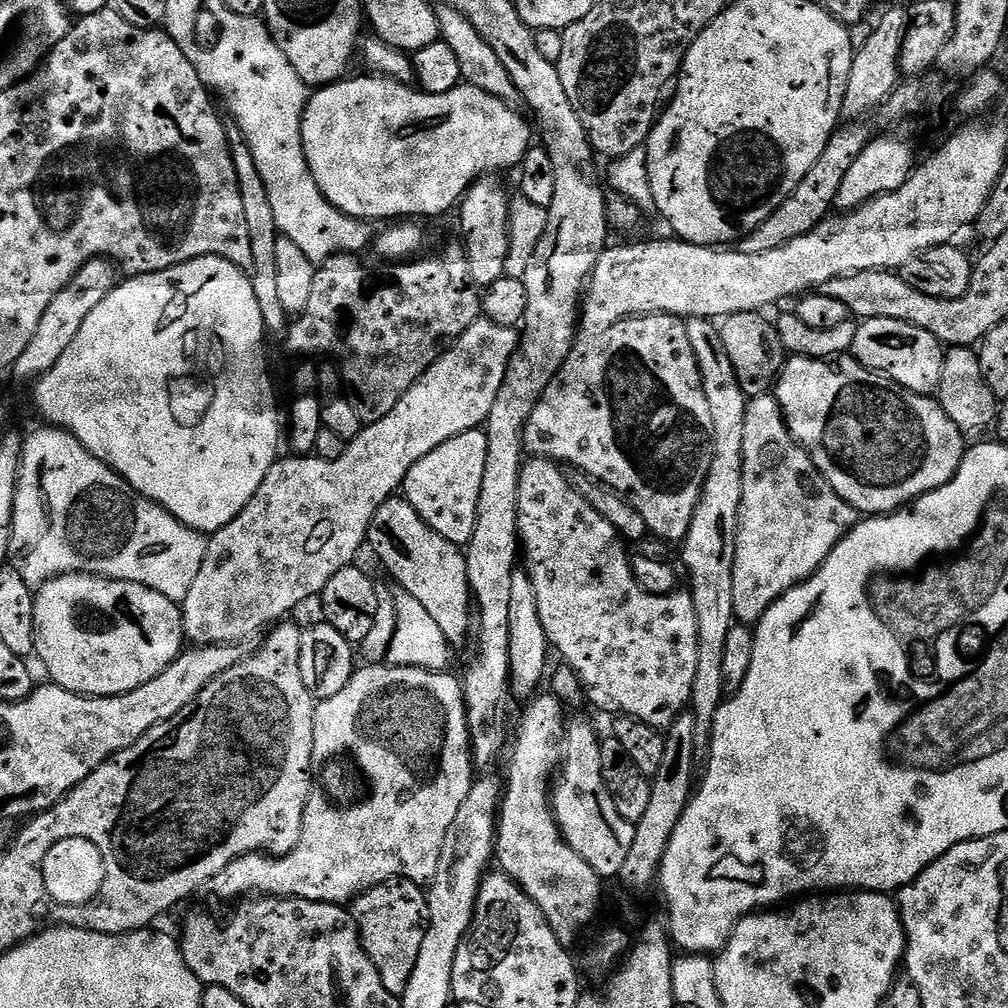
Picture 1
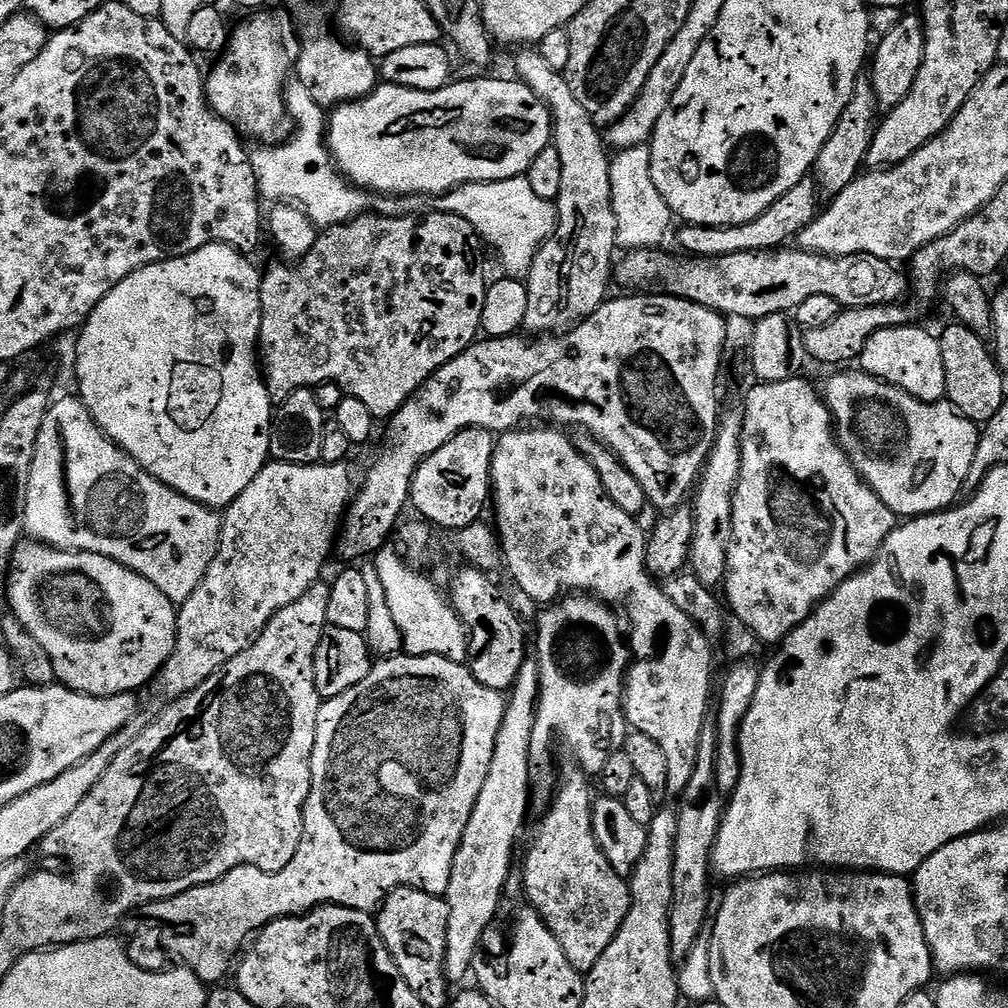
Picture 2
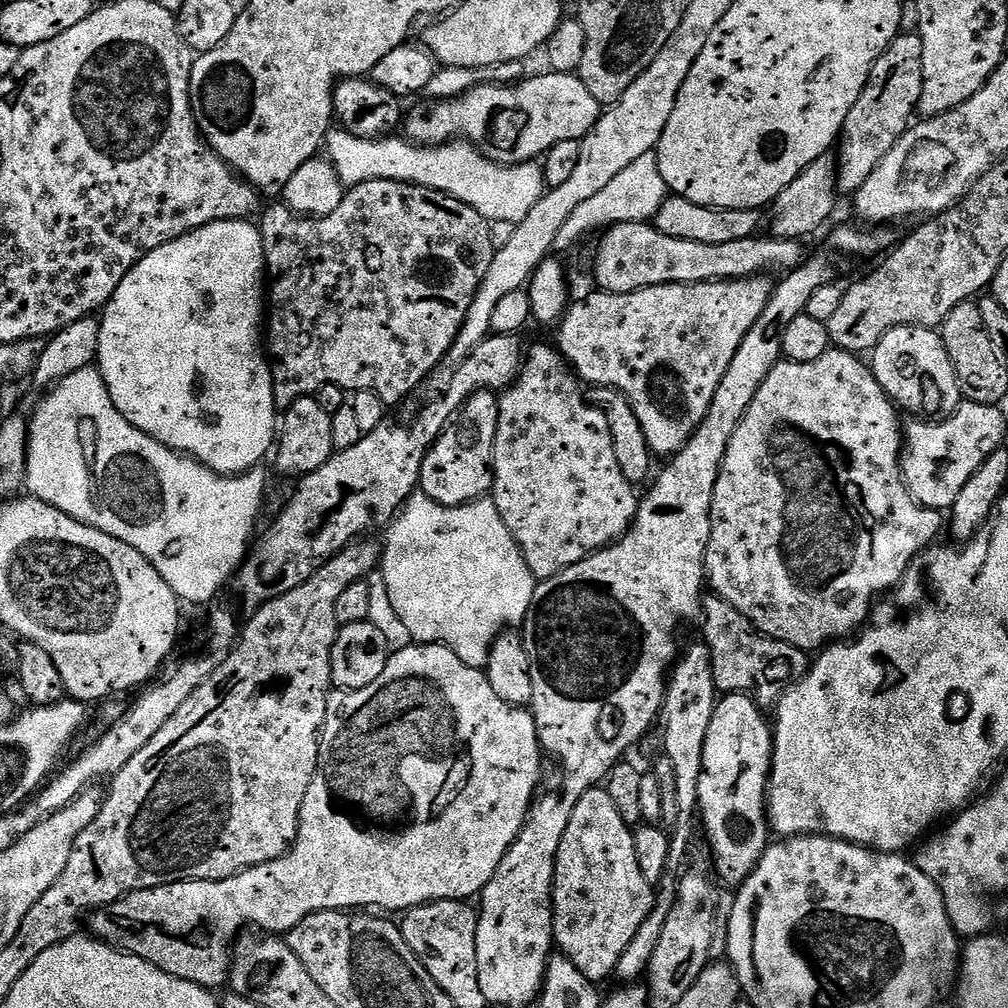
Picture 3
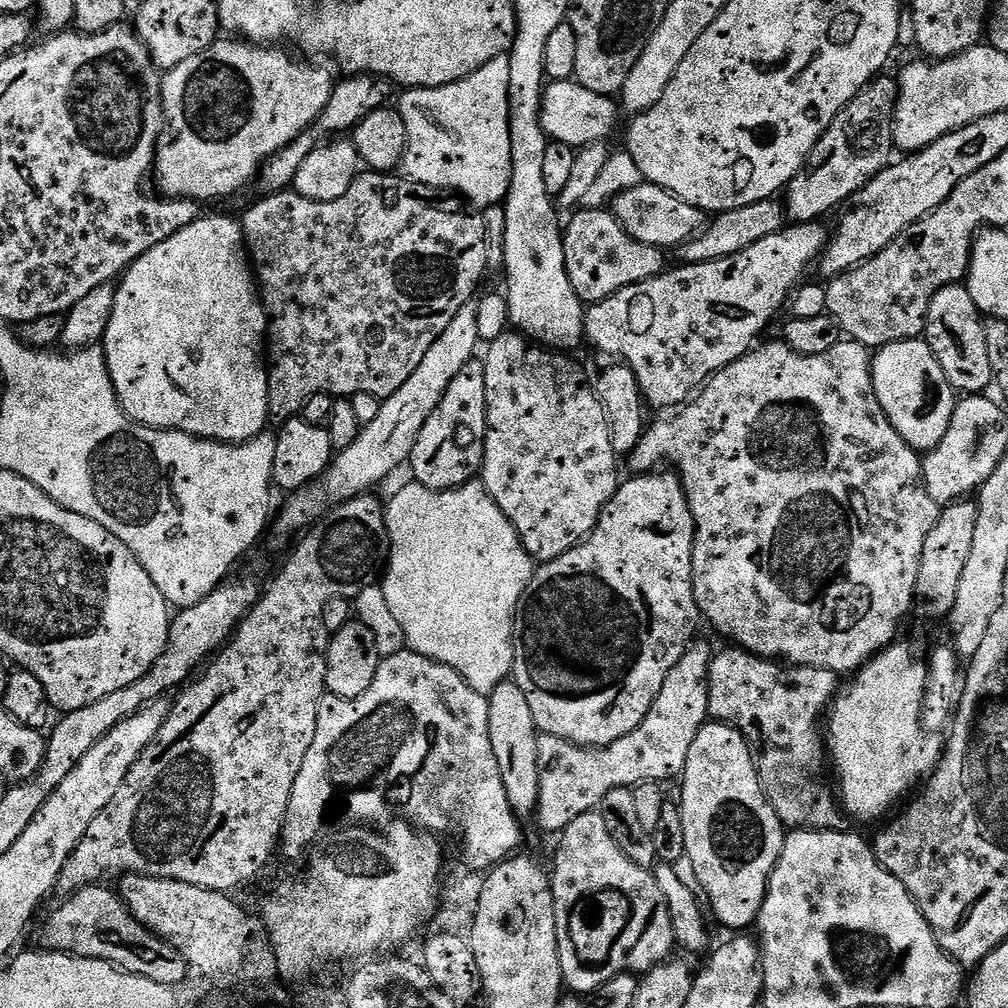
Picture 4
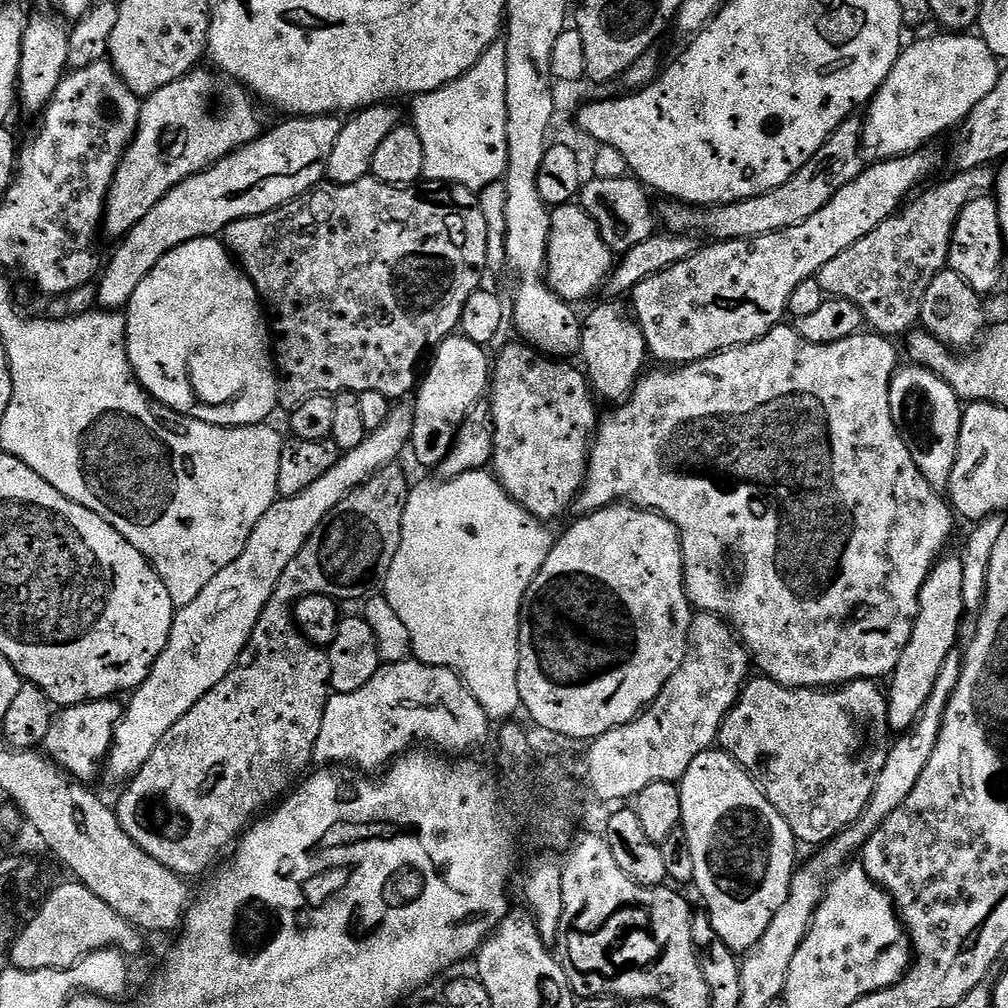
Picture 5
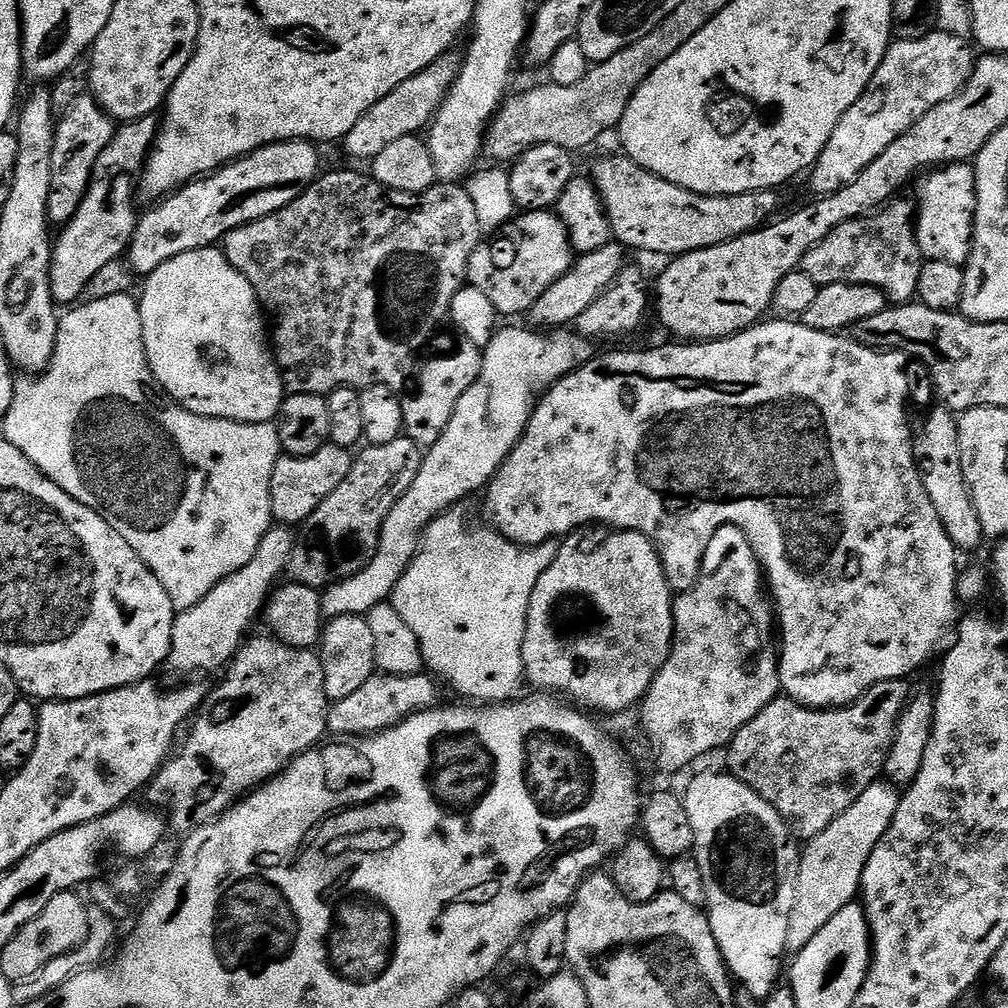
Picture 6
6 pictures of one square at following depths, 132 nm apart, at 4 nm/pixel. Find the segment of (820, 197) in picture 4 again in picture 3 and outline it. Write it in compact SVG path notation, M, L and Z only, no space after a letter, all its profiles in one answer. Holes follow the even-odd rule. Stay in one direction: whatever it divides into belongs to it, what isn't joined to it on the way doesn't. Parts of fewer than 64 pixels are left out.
M901 34L888 45L888 49L880 55L878 62L874 62L858 102L854 102L850 114L846 114L844 130L838 137L840 158L838 156L838 163L835 165L836 187L841 193L855 194L862 186L862 182L866 182L866 178L870 178L870 174L874 174L874 170L880 165L882 158L886 158L886 154L890 154L890 150L898 142L898 138L902 138L902 134L907 132L913 123L912 112L914 116L920 105L920 94L923 89L924 71L922 70L920 37L916 34L912 34L912 36Z

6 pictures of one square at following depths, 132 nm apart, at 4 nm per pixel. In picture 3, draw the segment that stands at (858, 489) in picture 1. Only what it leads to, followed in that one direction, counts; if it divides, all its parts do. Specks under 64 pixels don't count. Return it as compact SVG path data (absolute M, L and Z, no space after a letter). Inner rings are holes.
M974 404L963 405L945 424L940 422L916 422L912 429L907 429L906 443L902 448L902 483L908 495L925 510L947 509L950 502L970 482L970 478L984 465L991 456L1001 451L1000 443L1004 440L1004 420L995 412L995 407Z

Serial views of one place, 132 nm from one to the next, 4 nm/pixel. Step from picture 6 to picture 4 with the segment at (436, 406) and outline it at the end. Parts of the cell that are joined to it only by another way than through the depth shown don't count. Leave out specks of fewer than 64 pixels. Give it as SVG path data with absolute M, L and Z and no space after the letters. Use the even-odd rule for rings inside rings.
M483 363L467 364L450 384L440 405L425 422L412 447L410 465L415 483L426 486L435 492L446 492L451 488L460 488L469 483L472 476L484 467L484 443L488 433L488 403L486 402L486 378Z

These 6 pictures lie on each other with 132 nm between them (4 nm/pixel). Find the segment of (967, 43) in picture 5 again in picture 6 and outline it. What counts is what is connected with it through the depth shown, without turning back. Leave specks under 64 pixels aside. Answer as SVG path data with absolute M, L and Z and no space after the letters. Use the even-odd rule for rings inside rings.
M934 31L917 40L896 40L889 47L868 88L858 102L842 114L834 134L830 134L830 142L826 142L811 169L812 188L817 197L834 194L854 182L854 178L858 178L890 142L906 134L922 114L946 102L964 87L974 63L974 55L964 48L964 43L961 38Z

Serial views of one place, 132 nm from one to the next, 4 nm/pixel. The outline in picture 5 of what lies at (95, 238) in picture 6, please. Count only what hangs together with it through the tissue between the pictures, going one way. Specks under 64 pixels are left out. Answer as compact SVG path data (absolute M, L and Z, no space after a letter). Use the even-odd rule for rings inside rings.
M204 66L197 67L188 75L170 82L170 86L162 86L162 90L141 103L140 125L136 127L135 138L124 151L104 206L103 227L110 235L116 236L115 238L127 236L135 224L142 222L142 218L146 218L146 214L150 214L150 210L154 210L154 206L162 202L165 194L174 190L174 186L199 172L205 172L210 165L216 164L260 135L262 125L260 116L256 113L257 101L253 93L241 81L212 72L207 72Z

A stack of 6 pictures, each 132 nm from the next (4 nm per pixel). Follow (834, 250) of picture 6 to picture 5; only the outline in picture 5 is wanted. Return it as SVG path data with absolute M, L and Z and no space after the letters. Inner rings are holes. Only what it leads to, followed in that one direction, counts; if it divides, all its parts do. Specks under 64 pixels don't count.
M991 167L975 168L965 172L957 171L956 176L944 180L941 184L933 186L929 192L924 192L916 201L905 203L896 215L886 218L878 230L866 234L850 250L842 250L838 258L826 262L819 274L819 282L822 290L832 298L849 300L854 306L860 308L864 316L865 325L873 333L896 338L896 335L907 334L920 324L920 311L922 310L922 298L926 298L926 289L938 273L948 268L948 251L952 245L952 231L956 228L956 219L962 214L964 207L976 197L993 191L998 179Z

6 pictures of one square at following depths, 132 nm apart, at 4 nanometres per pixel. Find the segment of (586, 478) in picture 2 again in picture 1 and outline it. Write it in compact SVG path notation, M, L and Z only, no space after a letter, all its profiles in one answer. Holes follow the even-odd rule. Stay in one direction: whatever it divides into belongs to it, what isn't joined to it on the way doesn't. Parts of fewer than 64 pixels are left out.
M535 458L525 459L524 468L520 471L520 481L518 482L518 530L520 531L520 547L522 549L522 564L526 569L529 578L534 582L534 595L538 597L538 614L542 614L542 630L546 630L546 638L549 645L553 649L556 648L565 656L567 667L571 668L575 672L576 676L580 679L580 685L583 691L586 693L586 700L593 704L596 708L601 708L604 712L612 712L613 717L617 716L629 716L630 718L638 718L638 722L646 722L650 726L659 728L661 730L667 730L680 716L685 715L689 711L692 695L694 694L694 682L696 675L698 674L698 662L699 662L699 650L700 650L700 638L698 636L698 618L694 614L694 602L692 601L691 591L677 590L672 592L668 596L655 596L650 594L646 590L642 590L642 586L638 586L638 582L634 578L632 573L632 556L630 552L627 552L626 541L621 536L620 531L616 527L608 522L606 518L602 518L602 514L598 514L598 510L594 510L594 506L590 506L590 502L586 502L586 498L582 498L582 494L578 494L578 490L573 486L571 479L566 475L564 477L565 469L561 465L557 464L554 460L537 460Z

